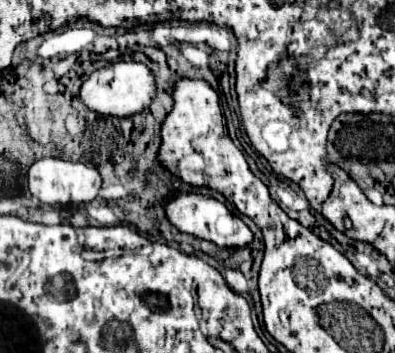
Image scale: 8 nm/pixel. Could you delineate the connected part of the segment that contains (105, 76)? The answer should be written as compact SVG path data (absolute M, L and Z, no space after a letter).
M113 63L107 65L105 69L99 69L99 73L91 73L83 85L99 85L99 93L103 95L103 103L99 107L101 115L115 115L115 117L129 117L133 113L143 111L145 107L149 107L151 97L155 93L155 85L153 85L153 77L149 73L149 69L143 63Z

